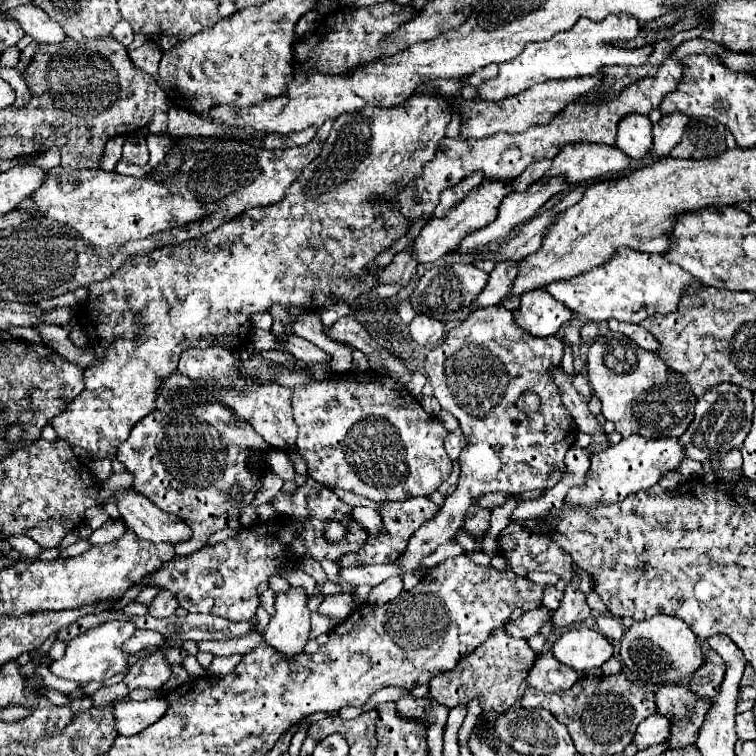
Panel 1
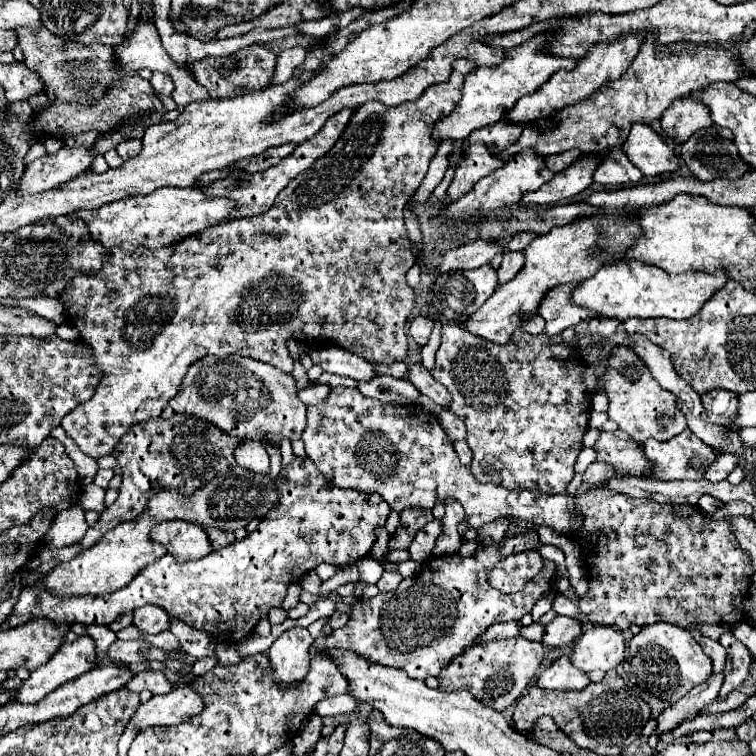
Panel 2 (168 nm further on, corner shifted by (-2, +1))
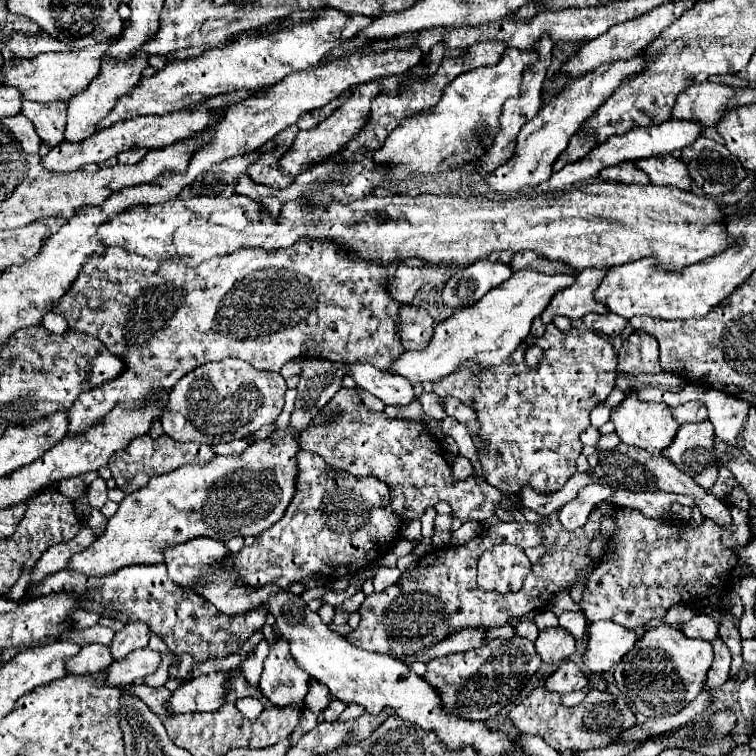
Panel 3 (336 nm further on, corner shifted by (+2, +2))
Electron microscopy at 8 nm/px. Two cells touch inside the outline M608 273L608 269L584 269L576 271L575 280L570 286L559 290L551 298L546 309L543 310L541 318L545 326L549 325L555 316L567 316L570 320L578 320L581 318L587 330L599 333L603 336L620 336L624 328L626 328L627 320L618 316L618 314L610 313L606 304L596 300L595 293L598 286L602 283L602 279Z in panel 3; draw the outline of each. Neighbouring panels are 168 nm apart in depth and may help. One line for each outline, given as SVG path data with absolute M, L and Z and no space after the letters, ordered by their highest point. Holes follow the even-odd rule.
M584 269L576 271L575 280L570 286L559 290L551 298L541 318L545 326L555 316L567 316L570 320L582 319L586 314L606 314L610 310L606 304L596 300L595 293L608 269Z
M614 313L606 314L586 314L581 319L587 330L599 333L603 336L620 336L626 328L627 320Z

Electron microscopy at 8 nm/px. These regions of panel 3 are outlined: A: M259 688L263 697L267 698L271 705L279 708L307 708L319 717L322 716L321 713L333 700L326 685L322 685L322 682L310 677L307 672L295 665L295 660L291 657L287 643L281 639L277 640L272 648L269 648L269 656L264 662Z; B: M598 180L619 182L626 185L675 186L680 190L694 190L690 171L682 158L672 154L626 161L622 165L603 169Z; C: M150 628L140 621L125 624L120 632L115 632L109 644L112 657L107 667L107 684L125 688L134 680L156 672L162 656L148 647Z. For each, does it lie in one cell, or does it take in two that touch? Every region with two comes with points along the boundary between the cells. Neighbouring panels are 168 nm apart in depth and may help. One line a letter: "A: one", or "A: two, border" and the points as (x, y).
A: two, border (310, 677), (309, 686), (302, 700), (302, 707)
B: two, border (634, 161), (647, 175), (651, 183)
C: two, border (147, 647), (135, 649), (122, 659), (113, 661)

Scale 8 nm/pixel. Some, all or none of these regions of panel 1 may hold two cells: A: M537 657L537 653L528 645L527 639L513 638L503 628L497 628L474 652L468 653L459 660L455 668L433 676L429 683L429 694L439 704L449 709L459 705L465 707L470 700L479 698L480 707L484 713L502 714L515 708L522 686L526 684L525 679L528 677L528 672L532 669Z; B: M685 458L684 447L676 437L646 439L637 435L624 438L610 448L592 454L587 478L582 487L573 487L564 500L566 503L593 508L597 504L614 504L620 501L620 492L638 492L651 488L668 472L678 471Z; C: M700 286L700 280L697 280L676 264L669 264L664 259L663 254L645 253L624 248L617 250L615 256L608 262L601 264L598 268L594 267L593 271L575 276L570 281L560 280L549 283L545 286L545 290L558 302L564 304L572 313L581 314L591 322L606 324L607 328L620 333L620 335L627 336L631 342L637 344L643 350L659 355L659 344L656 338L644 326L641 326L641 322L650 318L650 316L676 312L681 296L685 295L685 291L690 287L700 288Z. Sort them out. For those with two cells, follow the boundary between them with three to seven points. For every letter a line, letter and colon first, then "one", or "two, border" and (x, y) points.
A: one
B: one
C: two, border (606, 323), (609, 319), (614, 318), (624, 322), (640, 324)

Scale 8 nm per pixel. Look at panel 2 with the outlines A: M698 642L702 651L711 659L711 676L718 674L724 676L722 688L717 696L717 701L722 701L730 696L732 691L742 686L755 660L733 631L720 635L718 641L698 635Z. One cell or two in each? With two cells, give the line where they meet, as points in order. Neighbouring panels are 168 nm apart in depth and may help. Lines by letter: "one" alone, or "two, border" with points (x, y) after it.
A: two, border (718, 640), (726, 654), (723, 673)

